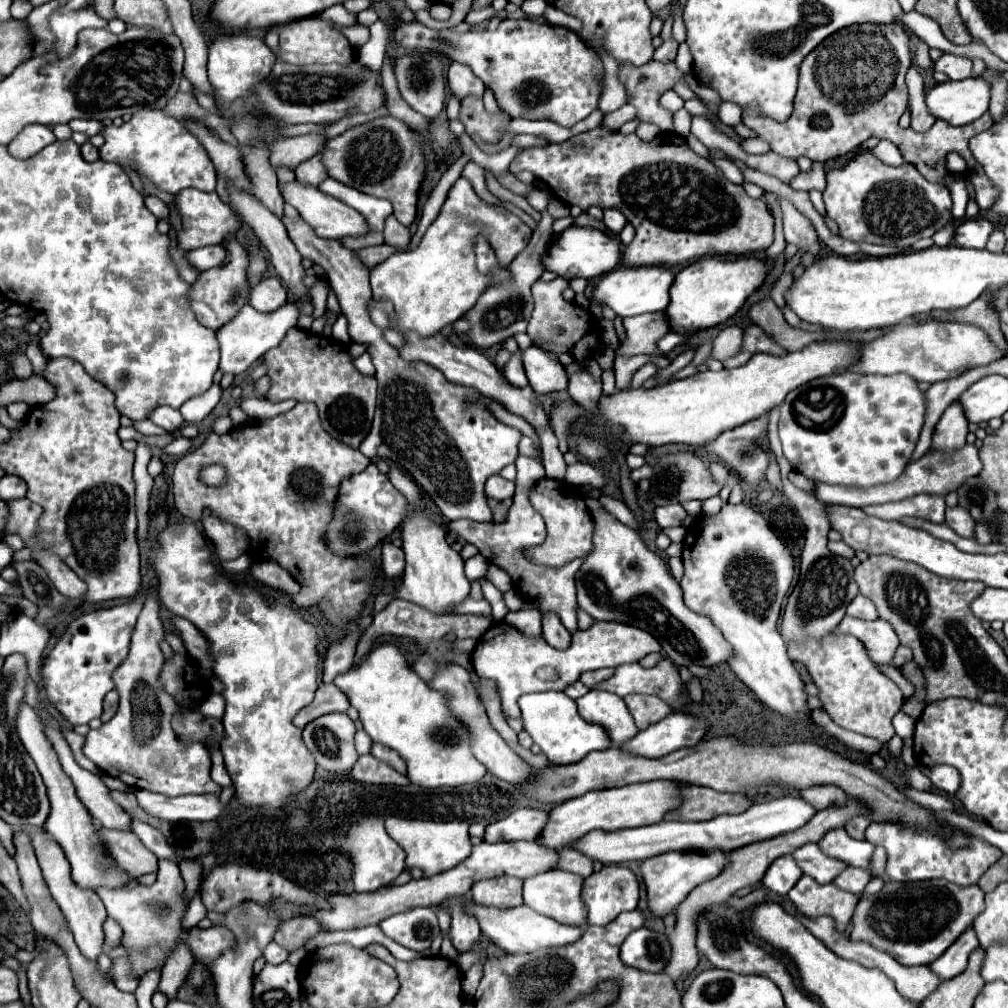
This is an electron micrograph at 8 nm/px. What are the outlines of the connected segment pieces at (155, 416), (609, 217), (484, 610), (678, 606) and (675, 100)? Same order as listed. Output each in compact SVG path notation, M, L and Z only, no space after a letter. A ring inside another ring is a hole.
M158 406L156 410L152 410L152 416L148 416L156 426L164 428L166 432L176 432L182 424L184 424L184 418L178 410L170 408L170 406Z
M610 208L610 210L604 210L604 224L606 224L606 228L608 228L610 232L618 234L618 232L626 226L626 218L624 218L622 212Z
M472 582L472 590L468 594L468 598L456 606L458 614L478 614L478 616L490 616L490 606L488 602L482 598L482 590L478 582Z
M608 510L592 512L594 548L584 558L576 574L578 606L588 610L594 620L616 620L638 626L656 636L666 656L678 666L716 666L732 658L732 646L720 636L720 630L710 618L692 612L684 606L682 588L672 578L668 564L648 550L642 536L616 520Z
M668 90L660 98L660 104L671 112L678 111L683 108L684 100L678 96L673 90Z

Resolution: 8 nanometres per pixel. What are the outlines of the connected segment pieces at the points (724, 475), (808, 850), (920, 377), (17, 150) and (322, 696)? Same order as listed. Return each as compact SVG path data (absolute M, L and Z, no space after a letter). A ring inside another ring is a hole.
M712 462L710 464L710 474L712 474L714 482L718 482L720 486L724 486L726 480L728 480L728 468L722 462Z
M806 844L800 850L796 850L792 854L792 858L796 860L796 864L802 868L804 874L812 876L816 882L820 884L828 884L832 882L844 868L846 864L826 856L824 852L820 852L820 848L816 844Z
M926 322L926 324L898 324L892 326L888 334L876 338L874 342L862 344L860 362L852 366L852 372L862 374L908 374L916 382L940 382L948 378L956 378L976 366L988 366L994 360L1006 356L994 342L990 342L988 334L972 324L960 322Z
M30 124L8 144L8 150L14 154L14 158L26 160L36 156L42 148L46 148L52 142L56 142L56 136L50 126Z
M320 684L316 690L316 698L296 714L294 724L298 728L304 728L308 722L316 720L318 716L330 712L346 712L348 706L350 706L348 698L340 688L336 688L334 684Z

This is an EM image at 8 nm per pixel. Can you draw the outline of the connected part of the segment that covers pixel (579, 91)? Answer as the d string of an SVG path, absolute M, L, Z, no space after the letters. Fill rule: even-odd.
M502 20L496 32L490 30L468 30L464 34L452 30L432 30L420 22L398 22L394 28L394 40L408 50L432 50L446 54L454 62L468 64L472 72L494 90L496 102L500 110L510 114L512 118L526 118L526 120L550 120L560 126L574 126L576 122L584 120L592 110L598 108L598 100L604 88L604 66L598 54L582 42L582 38L568 28L550 26L550 24L536 24L532 20Z

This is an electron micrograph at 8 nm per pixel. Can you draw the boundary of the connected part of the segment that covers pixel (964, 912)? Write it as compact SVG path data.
M926 880L926 882L888 882L878 894L860 898L856 912L852 916L852 940L866 940L878 950L888 952L892 958L896 958L904 966L914 966L914 964L930 964L938 956L950 948L956 938L972 926L974 918L982 914L984 910L984 892L980 886L956 886L952 882L944 880Z

